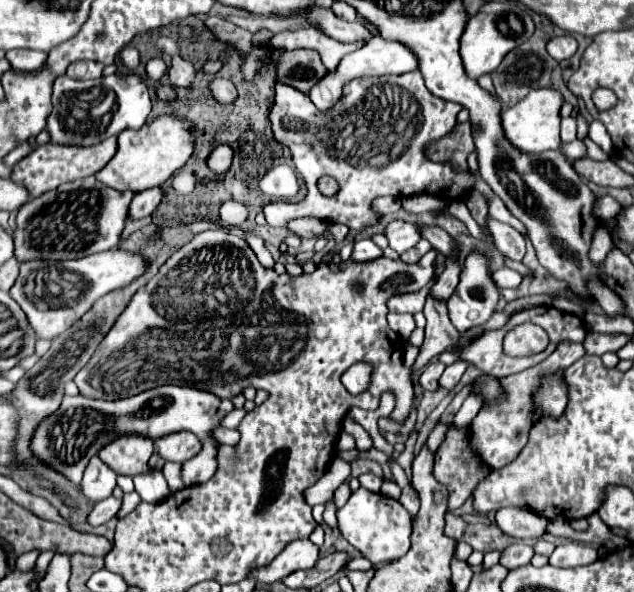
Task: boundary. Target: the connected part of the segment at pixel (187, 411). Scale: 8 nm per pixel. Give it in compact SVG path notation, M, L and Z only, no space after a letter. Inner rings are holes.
M175 385L155 387L119 401L99 401L87 399L83 395L65 395L61 407L55 413L47 415L35 427L29 449L33 449L33 455L43 465L65 475L73 485L79 485L89 459L97 455L101 447L113 443L119 435L135 433L155 441L177 431L191 431L201 439L202 449L198 455L182 465L182 480L185 486L189 487L195 483L205 483L215 475L219 442L213 437L213 430L221 425L225 415L233 409L235 405L229 399L219 399L213 393L199 391L193 387Z

